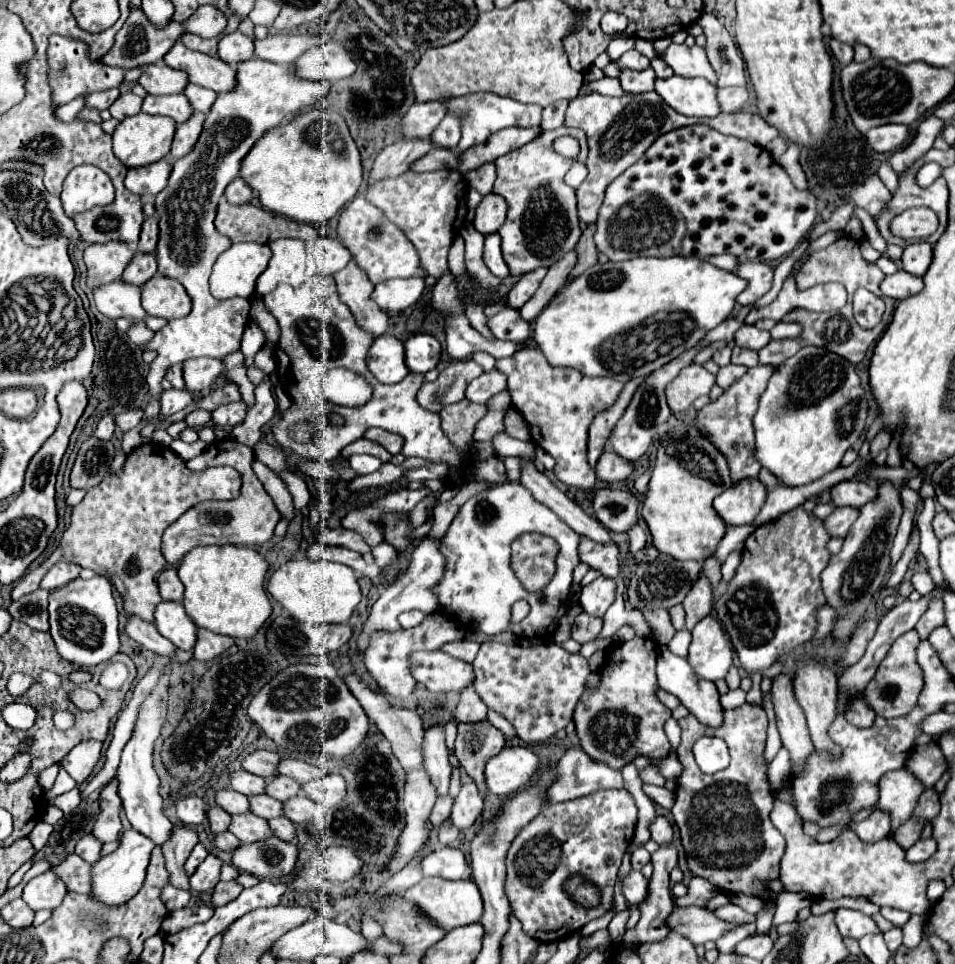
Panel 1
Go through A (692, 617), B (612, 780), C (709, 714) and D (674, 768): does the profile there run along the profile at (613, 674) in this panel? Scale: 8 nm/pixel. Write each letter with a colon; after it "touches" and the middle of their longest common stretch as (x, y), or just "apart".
A: apart
B: touches (594, 759)
C: touches (656, 666)
D: touches (662, 757)

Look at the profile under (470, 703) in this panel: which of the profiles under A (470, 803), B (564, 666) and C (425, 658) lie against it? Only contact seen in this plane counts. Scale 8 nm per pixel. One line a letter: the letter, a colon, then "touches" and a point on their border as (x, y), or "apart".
A: apart
B: touches (479, 697)
C: touches (466, 688)

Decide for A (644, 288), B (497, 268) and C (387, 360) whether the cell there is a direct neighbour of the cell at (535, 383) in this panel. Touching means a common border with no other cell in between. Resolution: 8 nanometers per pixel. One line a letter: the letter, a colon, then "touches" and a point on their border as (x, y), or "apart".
A: touches (577, 369)
B: apart
C: apart

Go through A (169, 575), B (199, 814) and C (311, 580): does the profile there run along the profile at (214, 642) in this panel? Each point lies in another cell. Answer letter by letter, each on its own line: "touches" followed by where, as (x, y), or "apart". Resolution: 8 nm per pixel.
A: apart
B: apart
C: apart

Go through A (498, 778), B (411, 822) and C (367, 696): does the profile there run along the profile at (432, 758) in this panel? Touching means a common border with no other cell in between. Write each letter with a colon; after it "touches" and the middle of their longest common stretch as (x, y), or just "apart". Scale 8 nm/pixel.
A: apart
B: touches (430, 782)
C: touches (423, 749)

